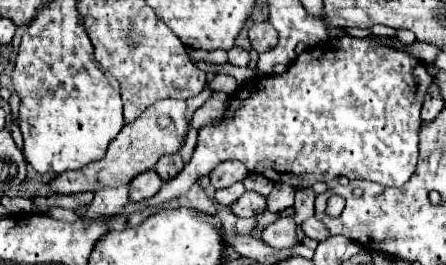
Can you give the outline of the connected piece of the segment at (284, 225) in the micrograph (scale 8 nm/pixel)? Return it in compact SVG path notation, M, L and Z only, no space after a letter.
M281 218L273 224L269 224L263 230L261 240L265 244L269 244L271 248L285 248L285 246L295 246L297 238L295 238L295 220L293 218Z

